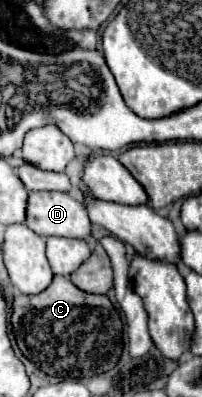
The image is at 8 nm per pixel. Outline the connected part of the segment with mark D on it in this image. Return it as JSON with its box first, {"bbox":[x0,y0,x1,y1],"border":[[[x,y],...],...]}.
{"bbox":[24,191,92,243],"border":[[[60,191],[28,193],[24,223],[42,237],[58,235],[58,237],[86,239],[92,243],[90,219],[86,207],[70,193]]]}

